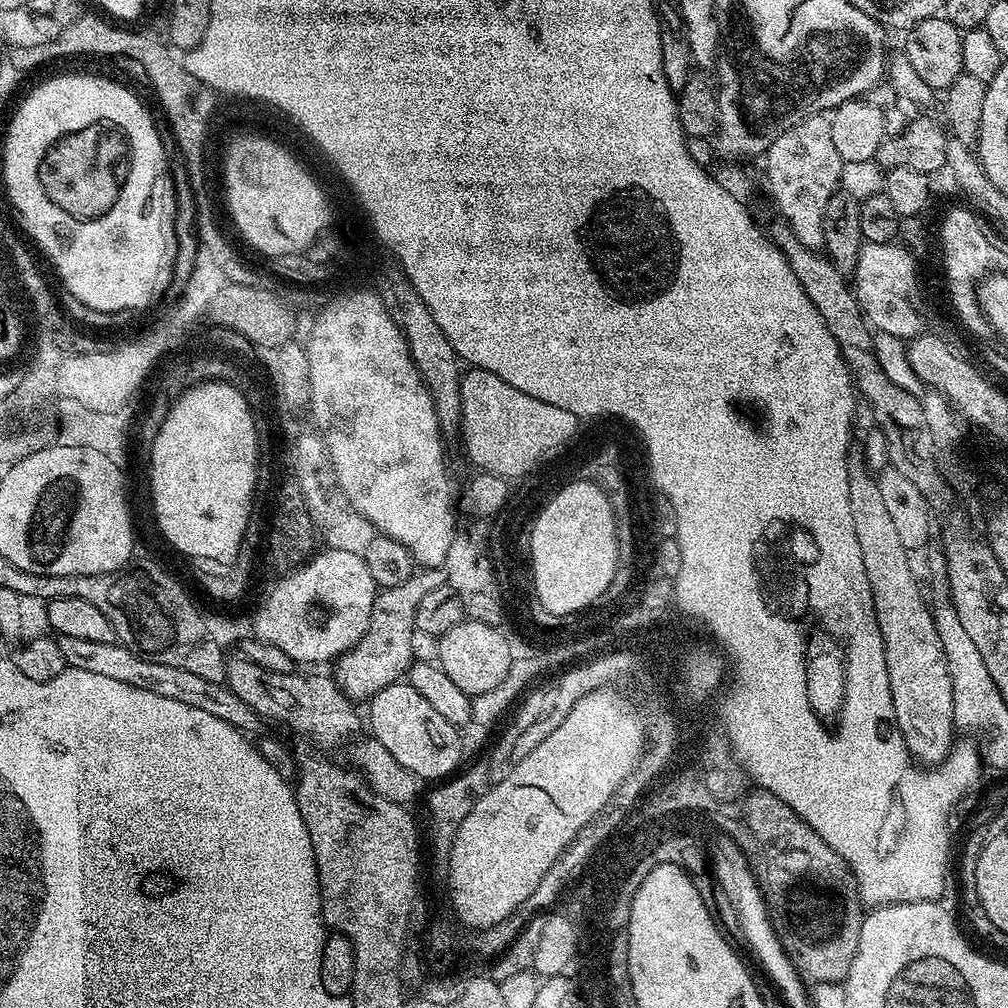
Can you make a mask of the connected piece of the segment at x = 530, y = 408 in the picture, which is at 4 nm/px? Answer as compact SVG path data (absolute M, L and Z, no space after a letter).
M469 367L461 375L461 430L464 452L472 464L477 464L480 472L492 472L496 476L513 478L524 476L535 469L533 460L541 460L541 453L545 449L552 449L553 445L560 445L565 438L573 437L568 428L578 428L578 418L570 414L570 410L561 410L559 406L550 406L550 402L542 402L538 398L530 398L530 394L522 394L522 390L514 390L510 382L502 382L498 374L490 374L481 368Z

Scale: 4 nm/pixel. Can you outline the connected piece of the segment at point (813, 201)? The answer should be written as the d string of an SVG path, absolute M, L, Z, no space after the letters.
M807 116L786 134L782 134L763 157L762 163L768 171L768 192L781 212L783 223L807 248L823 249L824 231L822 214L826 214L826 202L840 188L840 175L844 160L830 138L828 116Z

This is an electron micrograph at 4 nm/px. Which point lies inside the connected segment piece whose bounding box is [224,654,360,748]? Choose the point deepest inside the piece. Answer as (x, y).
(314, 708)

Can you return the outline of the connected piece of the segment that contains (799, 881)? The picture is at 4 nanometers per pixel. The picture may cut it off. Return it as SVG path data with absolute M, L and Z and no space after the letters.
M752 796L752 800L748 800L747 803L747 813L752 828L758 828L757 835L760 835L761 839L765 839L766 851L768 852L768 894L764 897L764 901L768 907L770 922L774 926L774 934L778 934L778 942L782 942L782 950L786 950L786 954L790 958L792 965L796 967L796 972L801 980L809 985L841 983L850 974L854 954L858 954L858 938L862 934L862 922L866 915L865 905L860 898L860 887L857 886L856 879L848 863L833 848L826 846L826 842L822 842L822 838L818 838L818 834L814 834L814 830L810 830L808 823L798 814L794 814L794 810L790 806L786 806L786 802L782 802L782 798Z

